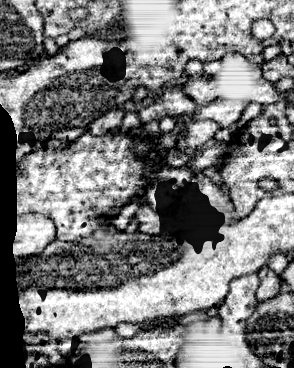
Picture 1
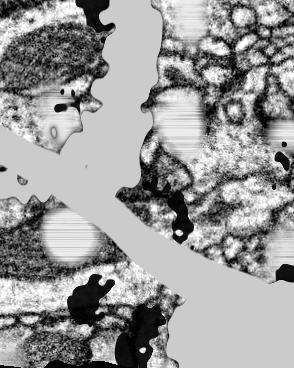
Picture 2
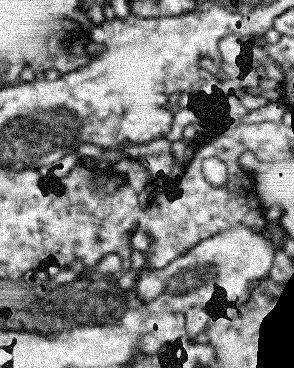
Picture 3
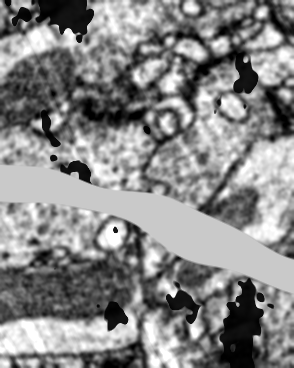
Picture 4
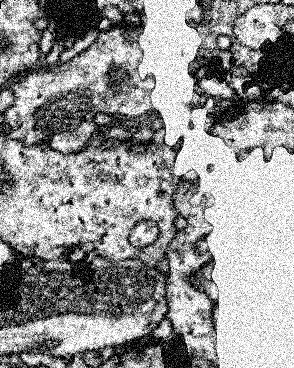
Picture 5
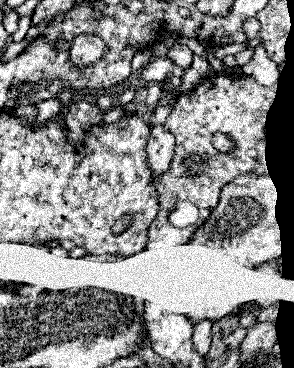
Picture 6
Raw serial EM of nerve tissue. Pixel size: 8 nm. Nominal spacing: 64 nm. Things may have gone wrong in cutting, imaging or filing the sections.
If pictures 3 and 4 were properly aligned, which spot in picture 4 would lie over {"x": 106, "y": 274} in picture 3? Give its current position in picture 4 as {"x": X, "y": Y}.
{"x": 111, "y": 247}

